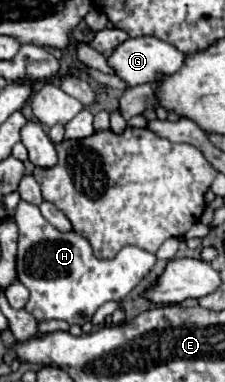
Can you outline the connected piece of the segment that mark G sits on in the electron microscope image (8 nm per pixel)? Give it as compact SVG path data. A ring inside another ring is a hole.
M130 37L122 45L118 45L118 49L114 49L114 53L106 61L120 79L124 79L130 87L134 87L142 83L156 83L158 81L156 75L176 73L184 63L184 53L180 53L178 49L174 49L174 45L164 43L156 37Z

